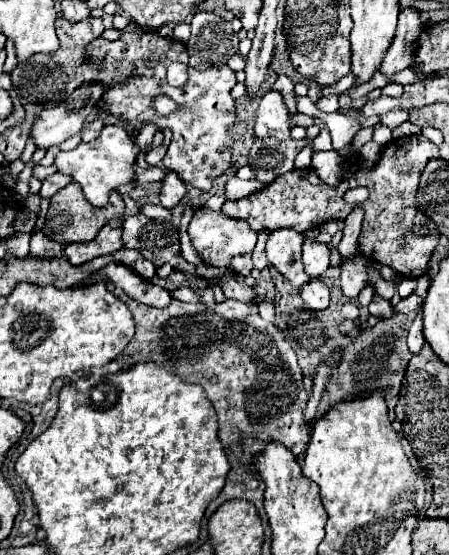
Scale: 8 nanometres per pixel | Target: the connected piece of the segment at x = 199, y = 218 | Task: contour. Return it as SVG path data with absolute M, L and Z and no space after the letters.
M199 209L199 211L195 211L187 233L193 241L197 255L203 259L203 263L209 263L211 267L227 267L233 273L239 273L243 277L247 277L251 273L251 269L253 269L251 251L257 243L257 233L243 219L227 219L227 215L223 215L223 213Z

